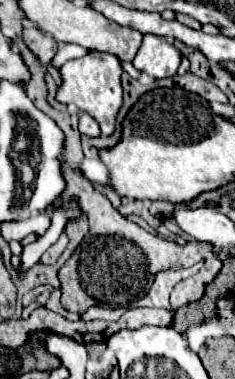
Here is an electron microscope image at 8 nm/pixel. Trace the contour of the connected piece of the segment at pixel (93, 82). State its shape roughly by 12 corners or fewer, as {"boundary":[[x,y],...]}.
{"boundary":[[90,52],[60,68],[62,104],[112,136],[122,108],[120,60]]}

